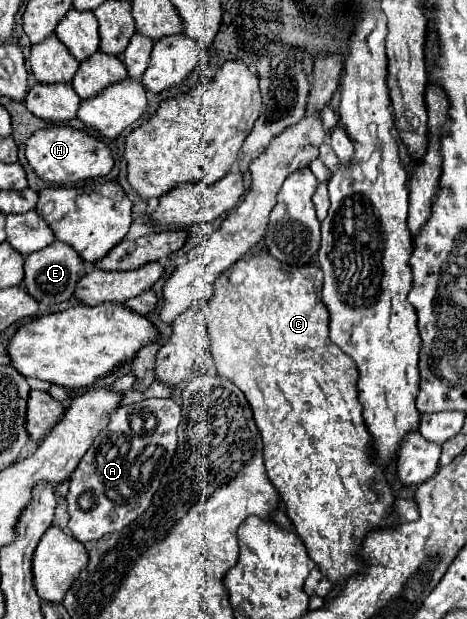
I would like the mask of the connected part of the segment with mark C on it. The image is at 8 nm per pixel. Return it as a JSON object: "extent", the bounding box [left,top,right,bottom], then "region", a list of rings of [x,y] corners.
{"extent":[203,251,399,586],"region":[[[265,251],[255,252],[246,255],[243,260],[239,260],[237,264],[233,264],[227,272],[223,272],[223,276],[217,278],[215,282],[215,294],[213,298],[207,302],[203,316],[207,322],[207,332],[211,336],[211,352],[215,358],[215,368],[221,376],[229,378],[235,386],[239,386],[239,390],[245,394],[251,410],[253,410],[253,418],[257,422],[257,428],[261,432],[261,440],[263,440],[263,460],[265,460],[265,468],[269,474],[271,484],[277,488],[279,498],[285,506],[287,518],[293,524],[293,530],[297,532],[297,536],[303,540],[311,560],[315,562],[317,568],[327,572],[327,578],[337,584],[343,586],[345,578],[351,576],[351,572],[359,572],[359,560],[355,560],[355,556],[359,556],[359,548],[363,548],[363,540],[367,536],[367,532],[373,532],[381,526],[395,526],[399,524],[399,516],[393,510],[395,504],[395,496],[393,490],[385,478],[385,468],[379,468],[379,464],[375,464],[375,460],[371,460],[369,452],[371,452],[371,434],[367,432],[367,426],[363,424],[363,416],[361,416],[361,404],[357,400],[357,368],[355,362],[343,354],[337,346],[331,344],[329,336],[327,336],[327,324],[329,324],[329,312],[322,302],[322,286],[323,272],[320,268],[307,264],[303,266],[291,266],[279,262],[270,253]]]}

